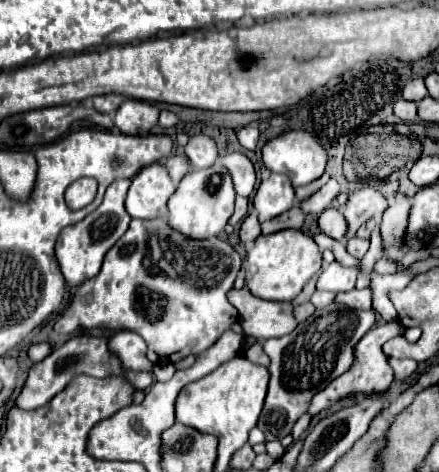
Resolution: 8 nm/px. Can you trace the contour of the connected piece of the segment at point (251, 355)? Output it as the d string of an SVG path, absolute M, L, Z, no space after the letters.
M261 342L253 344L251 348L247 348L247 350L245 350L245 356L247 356L251 362L255 362L255 364L261 364L261 366L267 366L267 364L269 364L269 356L263 352Z

